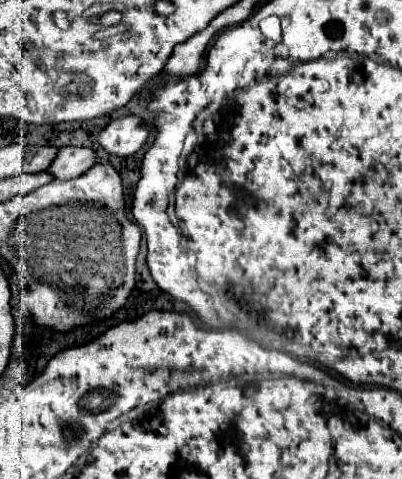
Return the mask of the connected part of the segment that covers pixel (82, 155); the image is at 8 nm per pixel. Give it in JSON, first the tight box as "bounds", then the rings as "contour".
{"bounds":[46,147,96,181],"contour":[[[62,147],[46,171],[54,179],[68,181],[68,179],[78,177],[84,171],[88,171],[94,163],[96,163],[94,151],[84,149],[84,147]]]}

